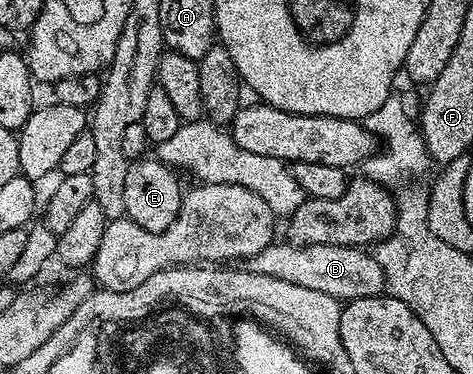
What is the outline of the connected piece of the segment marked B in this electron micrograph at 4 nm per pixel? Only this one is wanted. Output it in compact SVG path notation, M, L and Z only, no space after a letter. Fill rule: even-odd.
M273 243L258 251L256 257L247 258L248 272L270 275L274 279L286 279L286 283L298 283L298 287L310 287L310 291L322 291L322 295L330 295L341 303L378 297L385 292L382 267L378 259L363 248L354 245L287 244Z

